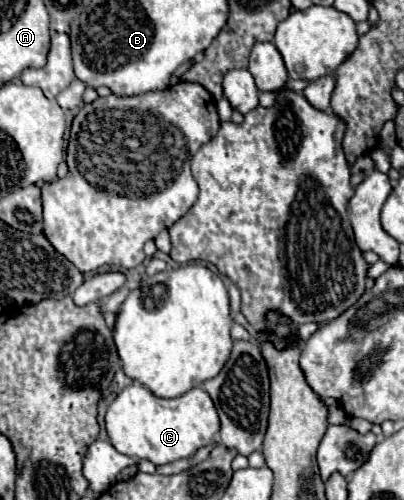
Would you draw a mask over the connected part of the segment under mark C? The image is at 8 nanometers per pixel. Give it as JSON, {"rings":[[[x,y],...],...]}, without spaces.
{"rings":[[[139,382],[123,388],[119,396],[111,402],[107,416],[107,434],[111,444],[135,460],[151,460],[153,464],[169,464],[179,458],[193,456],[199,448],[213,442],[219,432],[219,416],[211,396],[201,388],[191,388],[183,396],[165,400],[157,398],[149,388]]]}

